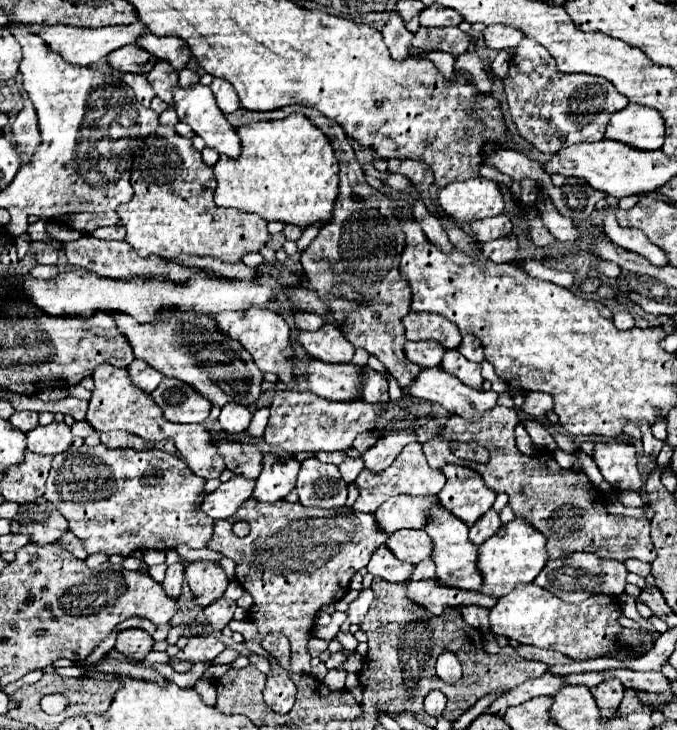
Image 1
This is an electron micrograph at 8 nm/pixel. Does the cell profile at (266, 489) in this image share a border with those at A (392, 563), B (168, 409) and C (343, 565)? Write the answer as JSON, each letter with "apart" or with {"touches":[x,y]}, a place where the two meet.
{"A":"apart","B":"apart","C":{"touches":[266,502]}}

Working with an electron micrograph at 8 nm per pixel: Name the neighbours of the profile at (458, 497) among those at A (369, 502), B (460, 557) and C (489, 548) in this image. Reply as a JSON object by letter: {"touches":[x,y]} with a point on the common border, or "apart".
{"A":{"touches":[444,482]},"B":{"touches":[456,516]},"C":"apart"}

